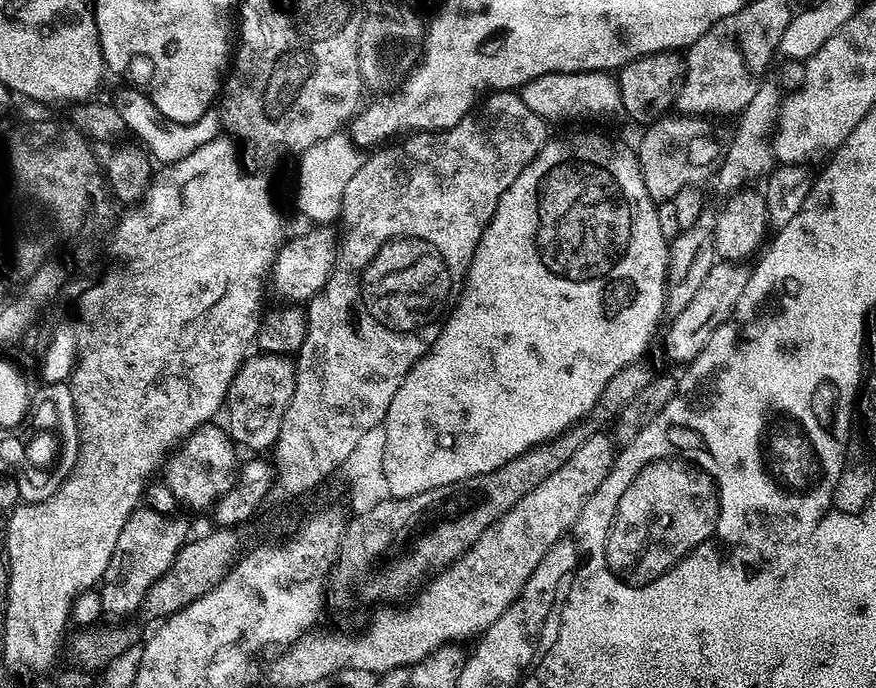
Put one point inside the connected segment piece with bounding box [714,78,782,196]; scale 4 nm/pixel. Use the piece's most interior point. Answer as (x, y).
(751, 155)

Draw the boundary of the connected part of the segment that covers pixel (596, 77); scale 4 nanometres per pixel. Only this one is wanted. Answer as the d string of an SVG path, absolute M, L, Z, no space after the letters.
M555 72L542 74L519 89L518 95L545 122L552 120L621 120L625 119L620 82L606 72Z

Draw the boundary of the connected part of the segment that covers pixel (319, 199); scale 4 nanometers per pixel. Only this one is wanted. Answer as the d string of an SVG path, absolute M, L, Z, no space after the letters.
M342 132L324 138L322 142L315 143L300 154L300 164L296 172L296 206L299 212L310 220L309 223L326 226L339 219L342 195L362 160L359 149Z

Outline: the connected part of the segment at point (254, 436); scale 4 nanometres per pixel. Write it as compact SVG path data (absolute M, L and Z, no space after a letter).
M267 354L249 355L234 378L228 384L228 393L224 399L222 409L222 424L227 429L241 449L253 448L253 453L260 454L263 448L271 449L275 445L278 434L282 430L282 418L286 414L286 406L290 406L290 398L294 394L296 385L296 370L291 359L284 356L269 356Z

